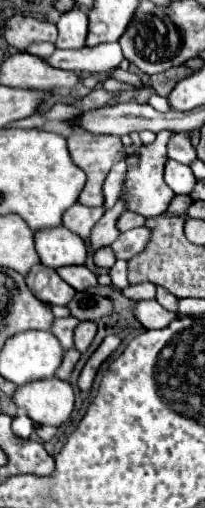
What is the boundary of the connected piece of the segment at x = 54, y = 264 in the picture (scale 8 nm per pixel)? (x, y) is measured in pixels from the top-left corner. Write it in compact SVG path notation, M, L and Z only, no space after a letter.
M65 227L41 229L39 233L35 233L35 249L41 257L41 263L51 269L85 265L89 257L87 243Z

